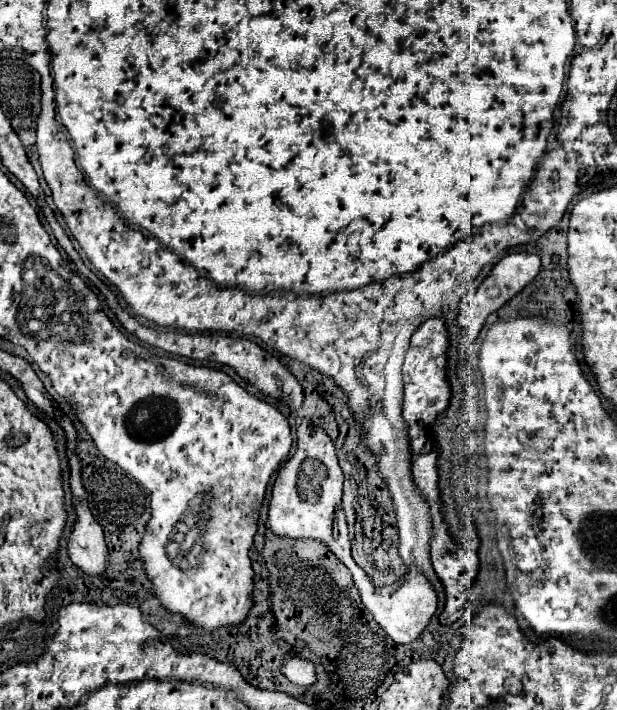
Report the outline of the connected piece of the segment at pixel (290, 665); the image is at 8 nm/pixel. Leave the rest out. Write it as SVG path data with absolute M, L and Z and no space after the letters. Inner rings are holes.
M288 658L282 666L280 666L280 672L296 686L312 686L316 682L316 668L314 668L314 662L306 660L306 658Z

